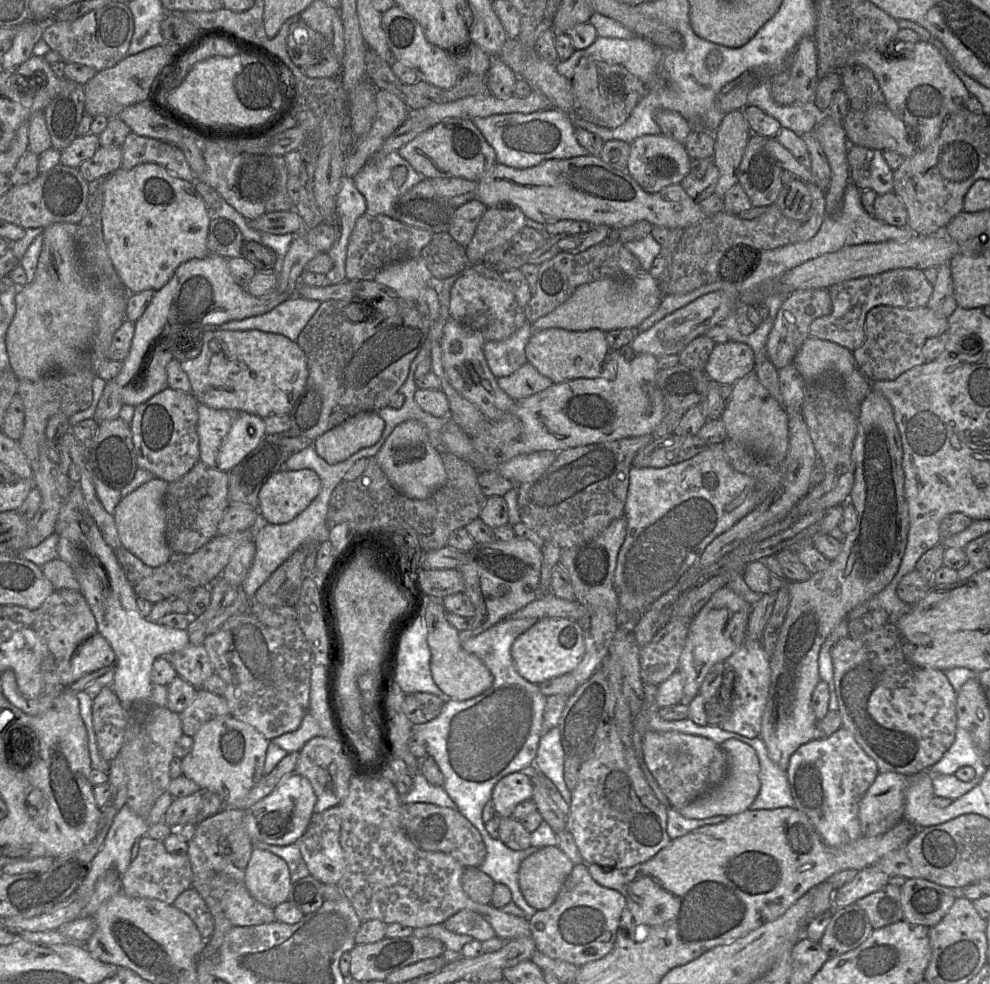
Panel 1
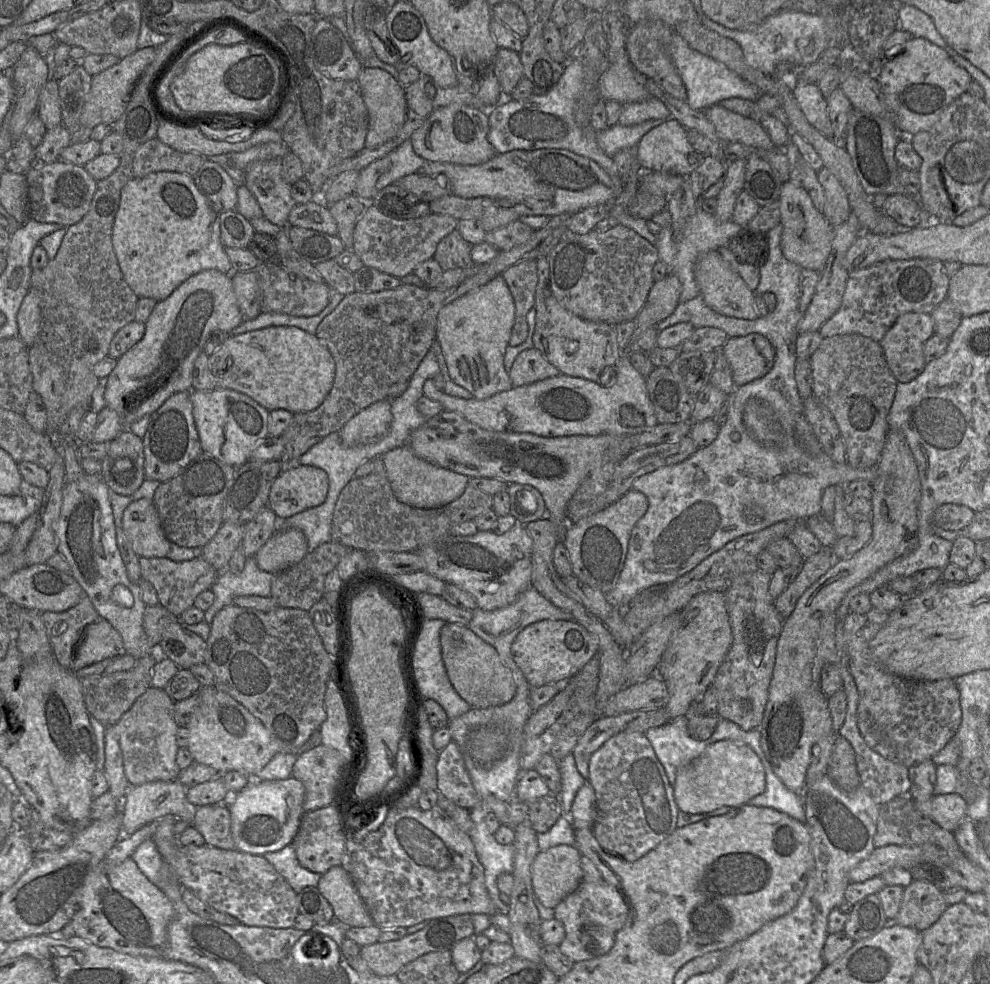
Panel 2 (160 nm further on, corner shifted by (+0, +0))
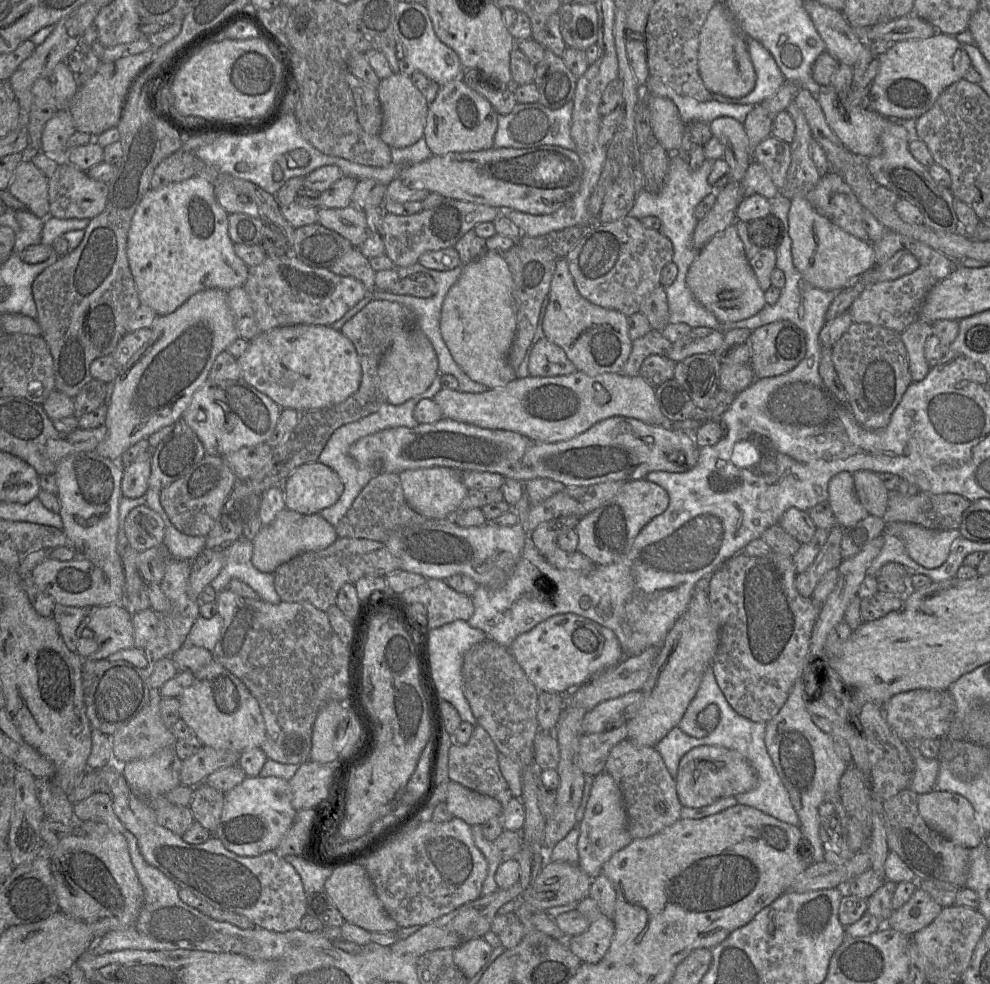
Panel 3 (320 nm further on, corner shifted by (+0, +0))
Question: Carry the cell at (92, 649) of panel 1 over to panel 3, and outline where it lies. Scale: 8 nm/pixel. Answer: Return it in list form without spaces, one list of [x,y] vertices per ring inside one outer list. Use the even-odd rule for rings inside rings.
[[[124,604],[90,608],[76,630],[76,653],[82,659],[100,660],[117,651],[132,648],[132,615]]]

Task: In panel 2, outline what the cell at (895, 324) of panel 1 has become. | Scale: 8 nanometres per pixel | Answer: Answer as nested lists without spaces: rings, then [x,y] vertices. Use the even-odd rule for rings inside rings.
[[[908,312],[901,315],[879,342],[886,363],[900,383],[912,381],[926,365],[924,345],[935,333],[931,314]]]

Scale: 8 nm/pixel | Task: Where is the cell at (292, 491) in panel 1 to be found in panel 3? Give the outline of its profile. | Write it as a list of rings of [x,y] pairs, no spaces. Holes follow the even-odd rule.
[[[319,461],[297,467],[282,486],[286,508],[304,515],[332,506],[344,490],[339,475]]]

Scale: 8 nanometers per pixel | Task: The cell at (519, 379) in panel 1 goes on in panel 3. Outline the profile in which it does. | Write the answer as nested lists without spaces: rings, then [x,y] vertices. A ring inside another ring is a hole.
[[[542,337],[533,347],[528,360],[529,376],[551,377],[569,375],[576,371],[564,350]]]

